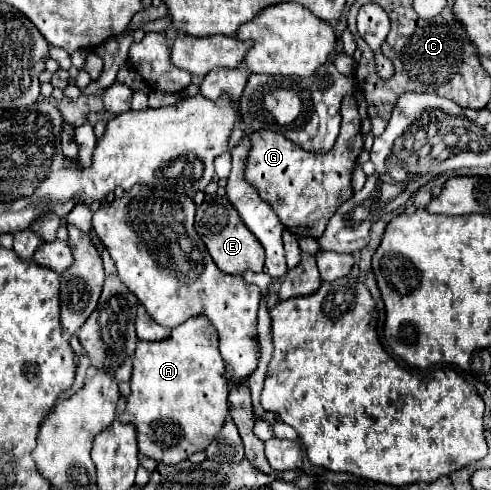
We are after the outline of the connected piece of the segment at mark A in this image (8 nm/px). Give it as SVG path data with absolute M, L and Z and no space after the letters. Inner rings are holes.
M199 315L177 325L171 335L159 343L137 343L131 395L119 419L135 425L141 455L157 463L175 465L185 461L191 453L203 451L221 431L229 415L227 395L229 381L219 353L217 331Z

